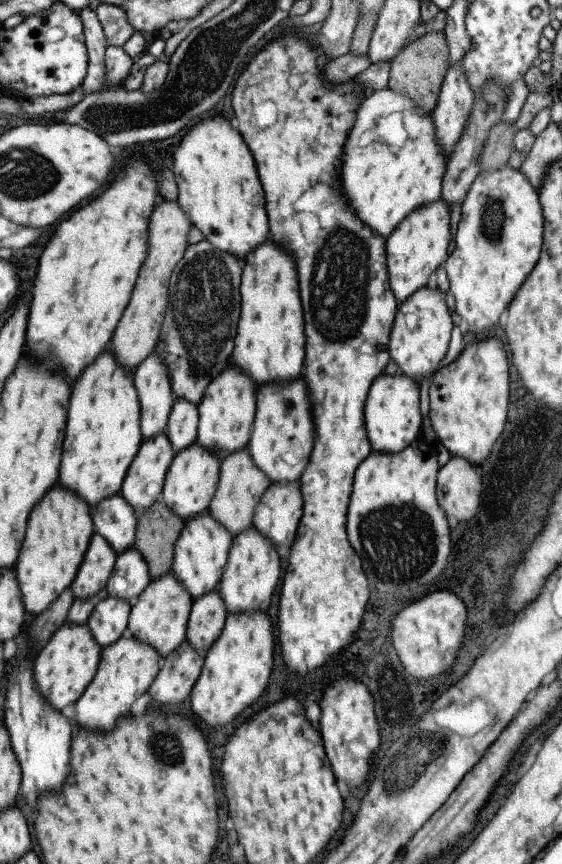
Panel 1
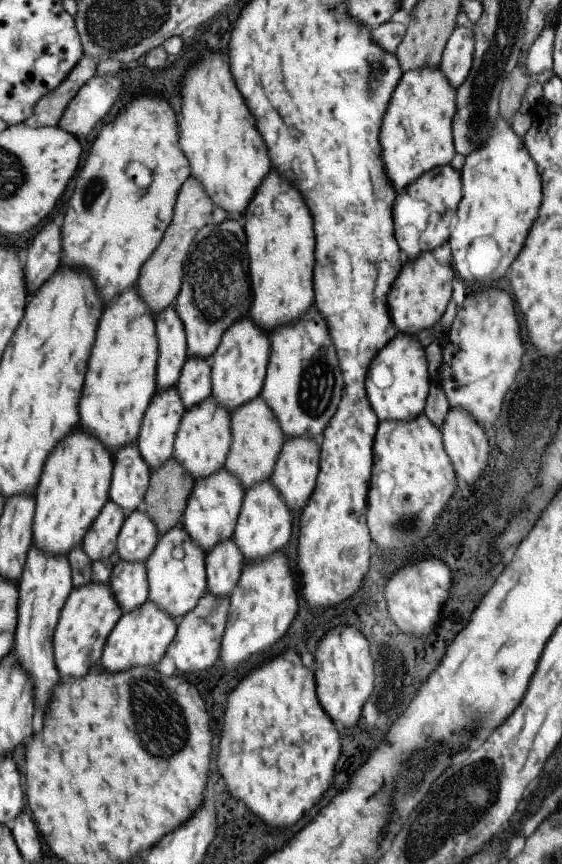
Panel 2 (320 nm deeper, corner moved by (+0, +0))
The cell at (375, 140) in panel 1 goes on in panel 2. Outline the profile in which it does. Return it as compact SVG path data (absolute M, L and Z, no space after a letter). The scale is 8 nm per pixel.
M439 66L411 69L401 75L382 116L378 136L384 171L396 192L407 187L423 173L435 167L442 167L453 158L456 152L452 141L451 123L455 110L455 97L456 89L448 85L448 80Z

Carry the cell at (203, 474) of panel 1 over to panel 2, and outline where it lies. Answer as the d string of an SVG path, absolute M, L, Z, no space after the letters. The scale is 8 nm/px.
M211 396L203 399L198 405L184 409L181 415L172 444L173 458L192 476L193 480L202 479L224 466L227 451L231 442L230 412L219 406Z

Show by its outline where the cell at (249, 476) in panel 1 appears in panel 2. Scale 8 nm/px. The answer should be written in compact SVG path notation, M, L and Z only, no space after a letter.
M261 395L244 402L230 412L230 437L231 442L224 462L224 468L230 475L239 479L244 490L253 483L269 479L285 436L280 431L275 415Z

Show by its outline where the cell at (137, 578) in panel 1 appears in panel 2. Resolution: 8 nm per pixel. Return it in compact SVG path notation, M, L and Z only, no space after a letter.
M142 508L125 514L116 538L116 551L121 560L143 563L159 537L153 521Z

